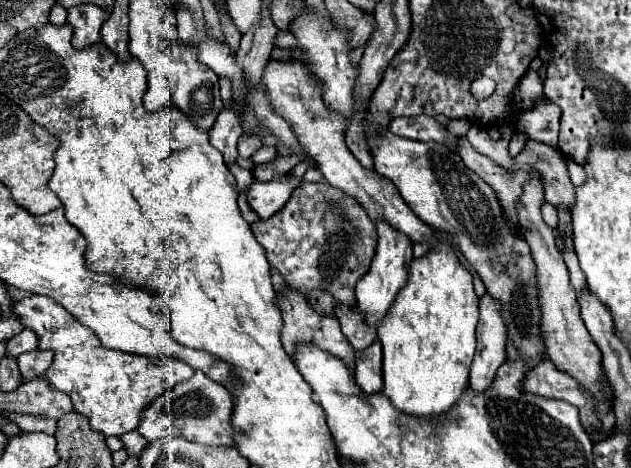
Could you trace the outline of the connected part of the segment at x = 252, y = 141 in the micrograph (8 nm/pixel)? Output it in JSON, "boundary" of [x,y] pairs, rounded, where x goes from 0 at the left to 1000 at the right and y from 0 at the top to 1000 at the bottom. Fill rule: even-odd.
{"boundary":[[[385,284],[382,297],[379,297],[379,331],[382,331],[385,340],[395,340],[414,310],[417,310],[417,301],[414,301],[410,288]]]}

